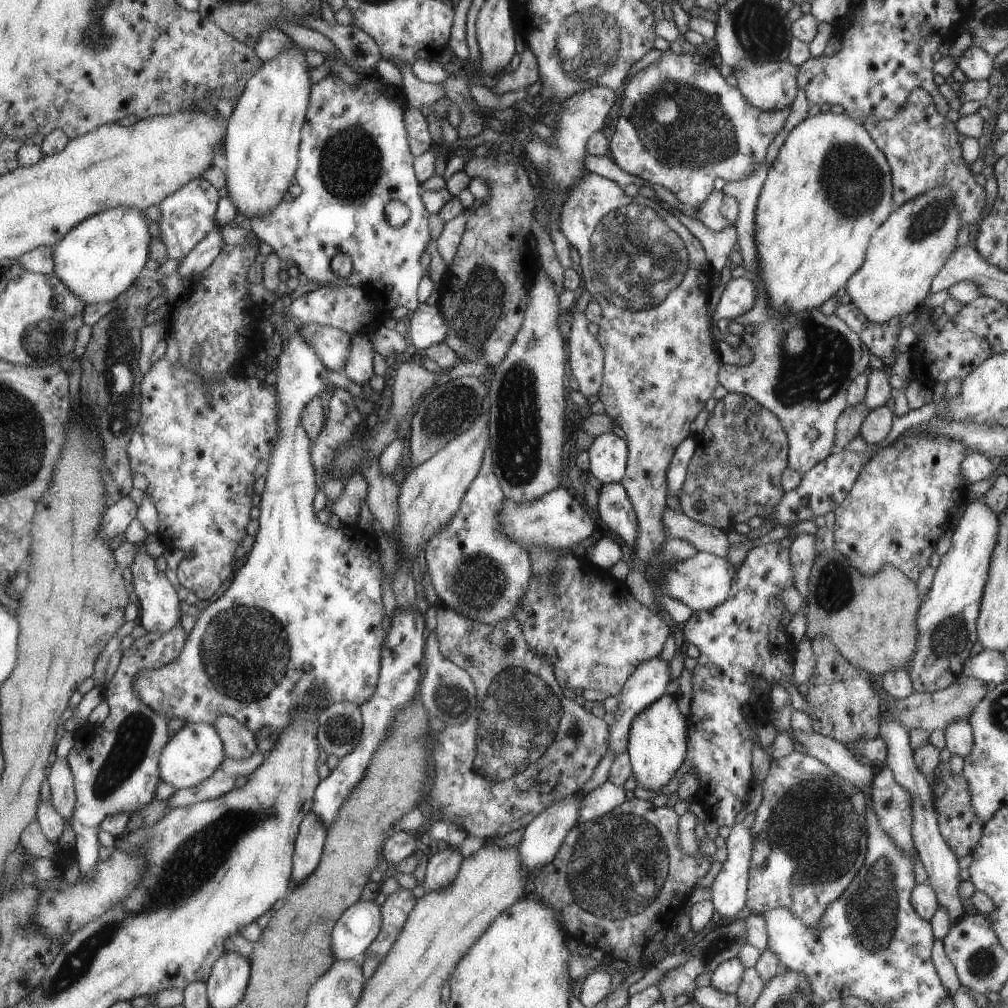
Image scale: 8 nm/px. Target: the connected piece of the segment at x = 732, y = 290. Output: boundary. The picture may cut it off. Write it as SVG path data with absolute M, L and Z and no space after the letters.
M745 276L730 279L723 288L720 300L713 311L712 324L719 319L738 320L756 303L756 288Z

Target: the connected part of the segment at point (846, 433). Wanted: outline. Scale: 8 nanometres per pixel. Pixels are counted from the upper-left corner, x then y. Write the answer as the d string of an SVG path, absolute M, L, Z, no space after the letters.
M862 401L855 404L855 406L847 406L837 418L835 437L833 438L833 446L831 446L832 454L846 449L849 441L858 436L860 425L869 412L863 404L864 402Z

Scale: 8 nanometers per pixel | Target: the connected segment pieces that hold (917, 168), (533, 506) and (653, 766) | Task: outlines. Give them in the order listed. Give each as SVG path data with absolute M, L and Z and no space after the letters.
M913 88L909 92L904 106L889 119L875 118L875 116L860 116L860 123L864 126L872 140L876 142L887 158L891 174L892 206L897 208L915 196L935 188L947 186L953 194L953 204L956 204L957 214L961 214L961 226L965 224L972 229L985 214L986 195L983 187L978 186L973 179L961 156L961 146L957 142L958 133L955 123L950 122L945 115L937 112L936 104L923 88Z
M561 486L543 494L539 500L531 500L523 504L513 504L511 500L504 500L497 520L501 520L501 532L505 532L505 536L517 542L517 546L521 546L523 550L533 546L571 549L579 540L581 542L585 540L594 528L583 506Z
M662 695L647 708L643 708L629 726L626 752L631 766L631 774L639 788L655 790L658 794L663 784L669 784L683 764L685 736L688 736L685 718L679 714L673 696Z

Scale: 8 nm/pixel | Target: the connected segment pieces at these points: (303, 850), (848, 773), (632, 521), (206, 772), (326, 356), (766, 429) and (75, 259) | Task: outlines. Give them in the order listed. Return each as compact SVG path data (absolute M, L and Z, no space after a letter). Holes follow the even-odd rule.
M308 814L300 824L292 857L291 886L299 886L317 867L322 854L326 830L315 816Z
M791 726L787 729L789 736L799 750L805 755L813 757L821 764L835 772L837 776L855 784L857 788L863 788L871 795L873 772L869 766L858 762L855 757L843 744L813 732L802 732L793 730Z
M620 482L602 484L597 496L597 514L601 519L602 526L609 531L609 535L615 539L620 538L627 546L635 548L637 538L637 522L627 494Z
M189 722L174 732L160 757L161 780L175 789L185 789L209 778L224 760L224 744L213 724Z
M315 323L303 324L296 332L305 336L309 344L313 344L313 352L317 354L317 358L321 358L327 370L341 372L351 348L350 336L347 333Z
M728 392L716 401L703 430L694 439L696 446L677 492L683 515L732 533L736 523L747 523L752 517L764 520L771 514L784 496L780 476L788 466L787 436L773 413L749 396ZM699 494L718 495L713 504L716 508L722 506L721 512L709 510Z
M115 206L103 210L81 224L55 245L55 272L87 305L112 302L137 278L147 260L149 232L143 210L135 206Z

